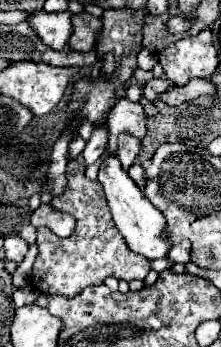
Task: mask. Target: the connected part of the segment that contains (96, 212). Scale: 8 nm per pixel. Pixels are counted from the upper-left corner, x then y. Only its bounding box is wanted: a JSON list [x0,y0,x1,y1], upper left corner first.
[32,154,152,296]

